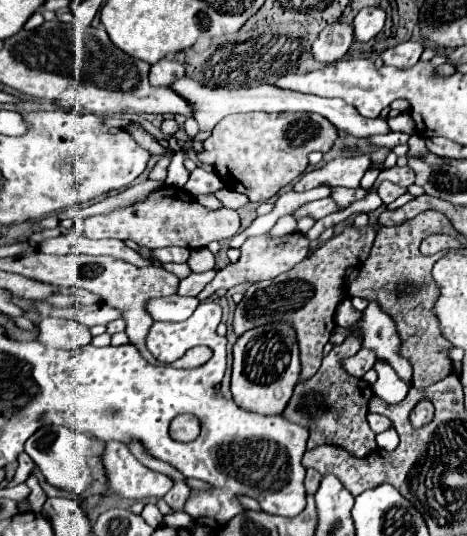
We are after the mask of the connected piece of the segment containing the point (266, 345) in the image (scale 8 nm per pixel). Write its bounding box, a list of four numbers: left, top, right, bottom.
[232,321,300,415]

